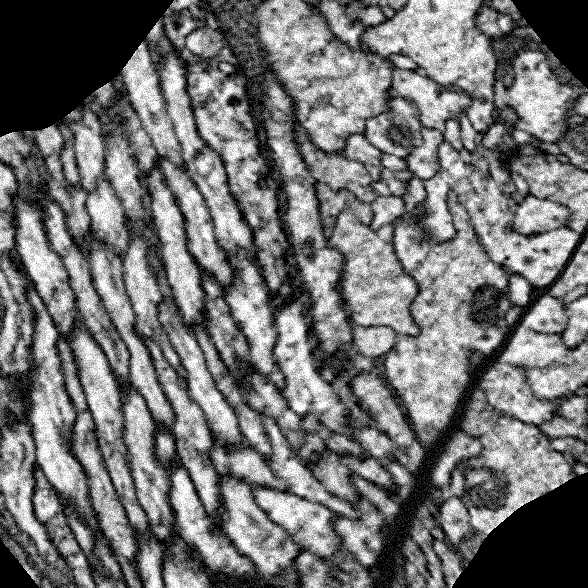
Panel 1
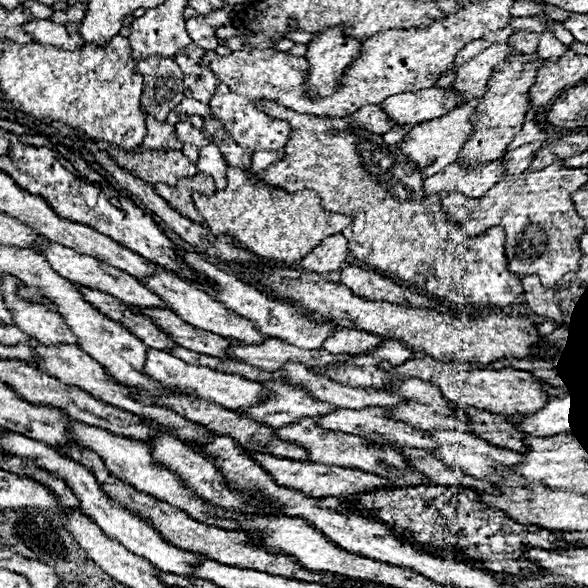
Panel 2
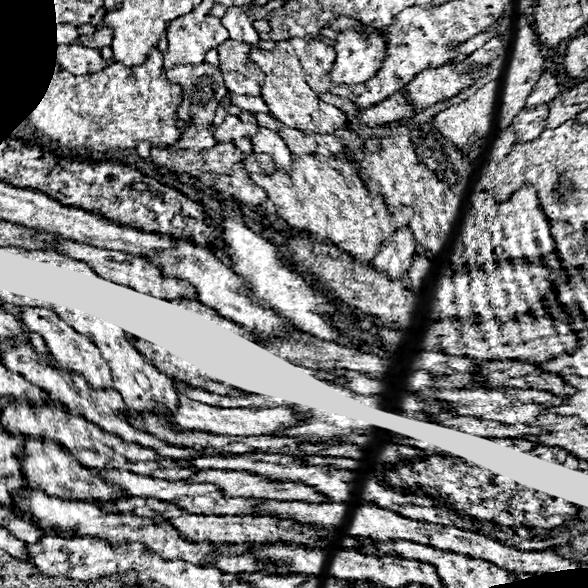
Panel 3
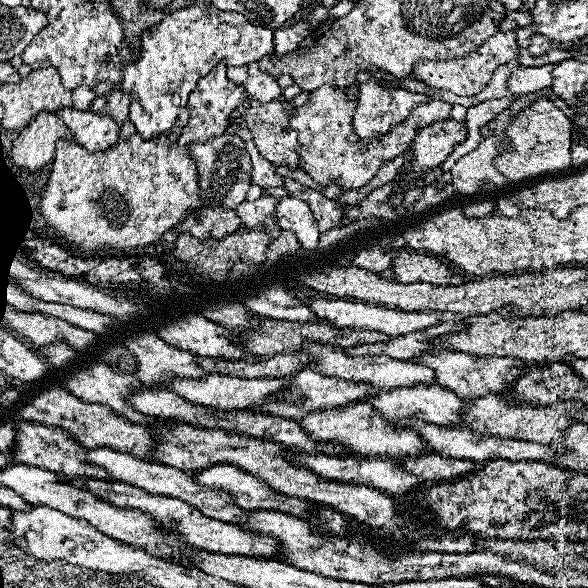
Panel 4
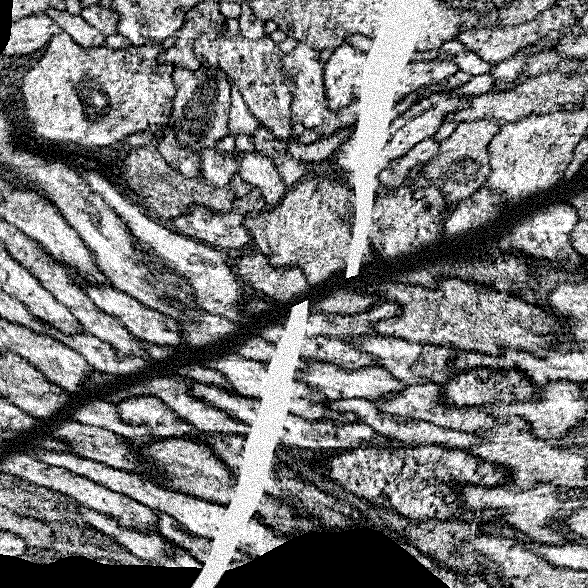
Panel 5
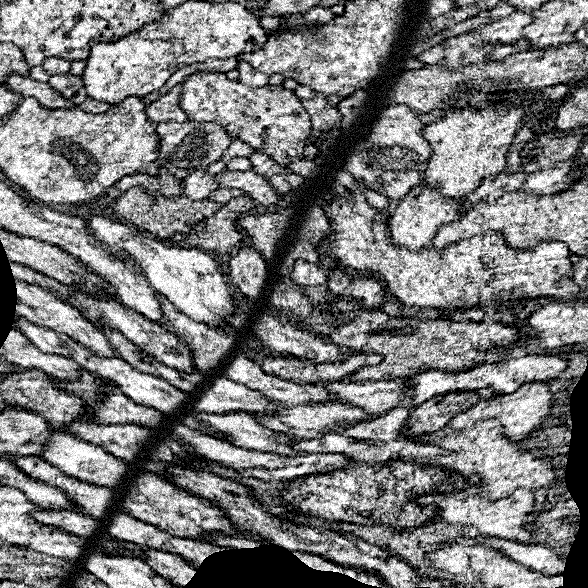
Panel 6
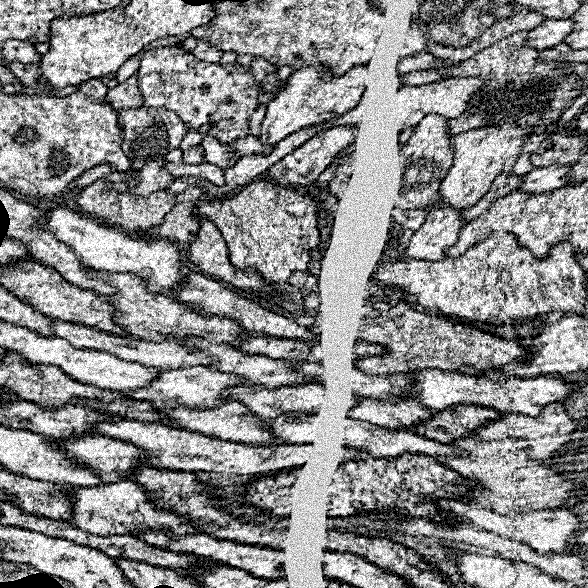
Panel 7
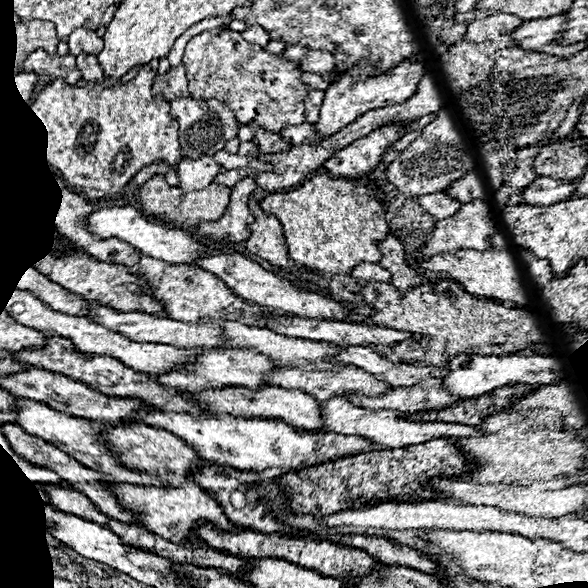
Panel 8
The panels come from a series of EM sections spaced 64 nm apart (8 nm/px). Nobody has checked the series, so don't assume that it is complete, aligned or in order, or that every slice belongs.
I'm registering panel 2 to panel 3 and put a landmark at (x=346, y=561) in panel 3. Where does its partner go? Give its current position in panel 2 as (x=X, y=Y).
(x=261, y=584)

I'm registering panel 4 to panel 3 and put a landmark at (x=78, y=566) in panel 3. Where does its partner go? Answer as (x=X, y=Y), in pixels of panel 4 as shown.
(x=77, y=548)

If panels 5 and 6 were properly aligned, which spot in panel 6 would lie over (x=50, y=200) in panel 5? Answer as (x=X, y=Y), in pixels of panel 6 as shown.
(x=80, y=255)

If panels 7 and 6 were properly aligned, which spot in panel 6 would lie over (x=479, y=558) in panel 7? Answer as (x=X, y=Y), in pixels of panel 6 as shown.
(x=433, y=548)

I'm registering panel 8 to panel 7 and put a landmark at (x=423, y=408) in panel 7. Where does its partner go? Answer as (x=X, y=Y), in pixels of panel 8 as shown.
(x=470, y=395)

